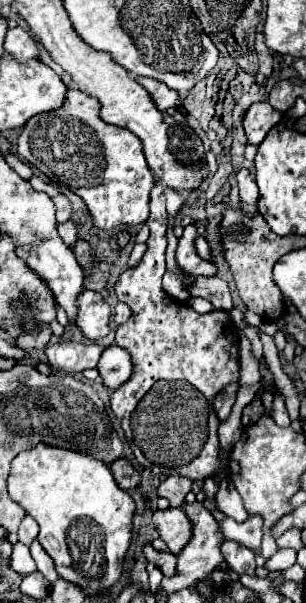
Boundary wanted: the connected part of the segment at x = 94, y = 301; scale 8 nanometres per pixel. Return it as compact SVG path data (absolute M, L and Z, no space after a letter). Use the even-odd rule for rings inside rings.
M83 290L77 298L77 320L75 326L81 330L81 334L89 340L101 340L109 334L109 320L111 320L111 308L101 298L101 294L93 290Z

